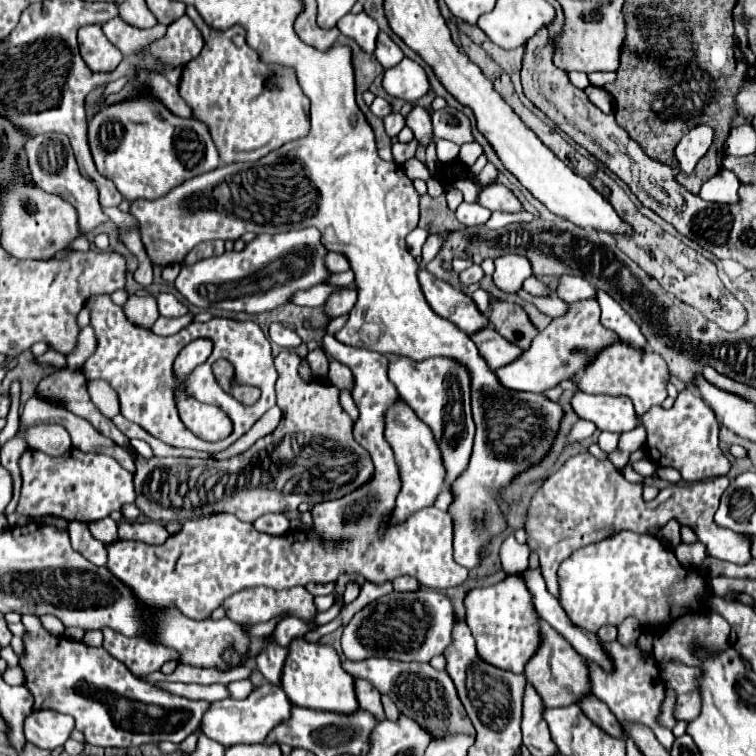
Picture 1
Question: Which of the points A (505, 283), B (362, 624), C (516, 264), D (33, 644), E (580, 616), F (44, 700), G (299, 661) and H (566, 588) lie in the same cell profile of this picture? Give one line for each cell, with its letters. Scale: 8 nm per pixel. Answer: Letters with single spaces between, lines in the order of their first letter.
A C
B
D F
E H
G

